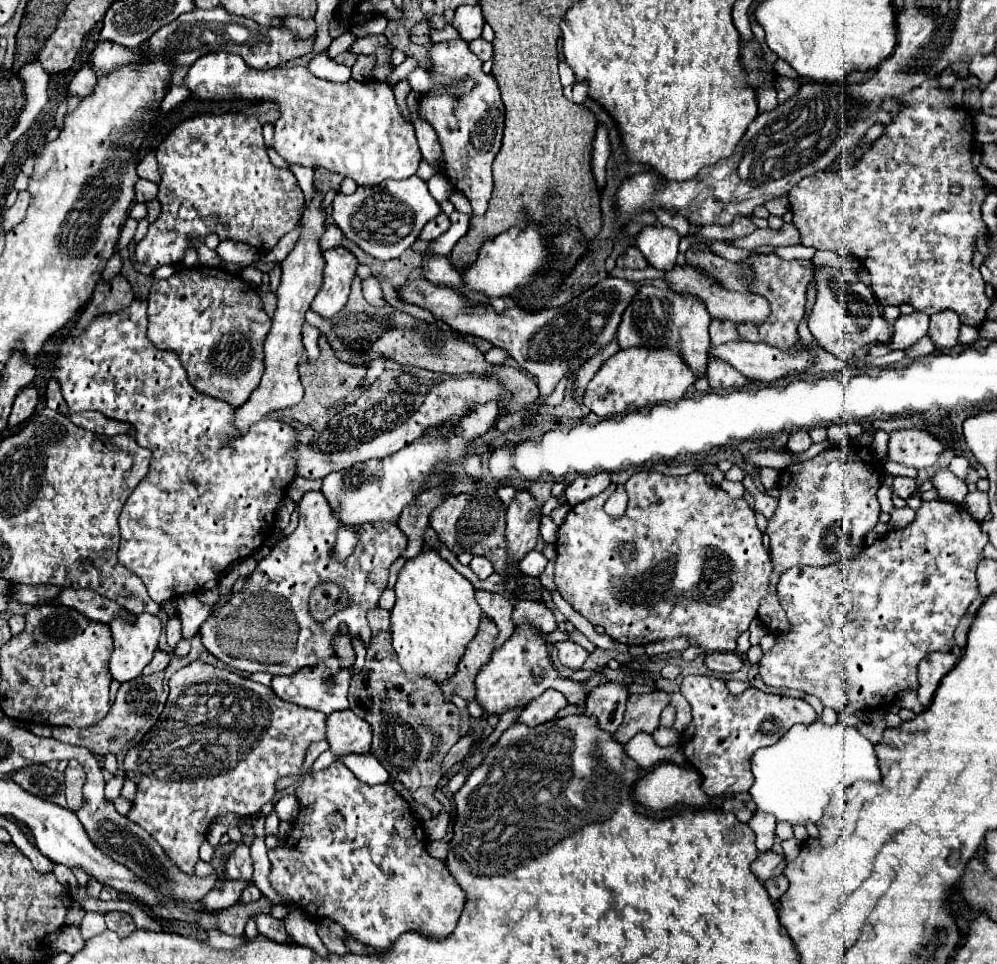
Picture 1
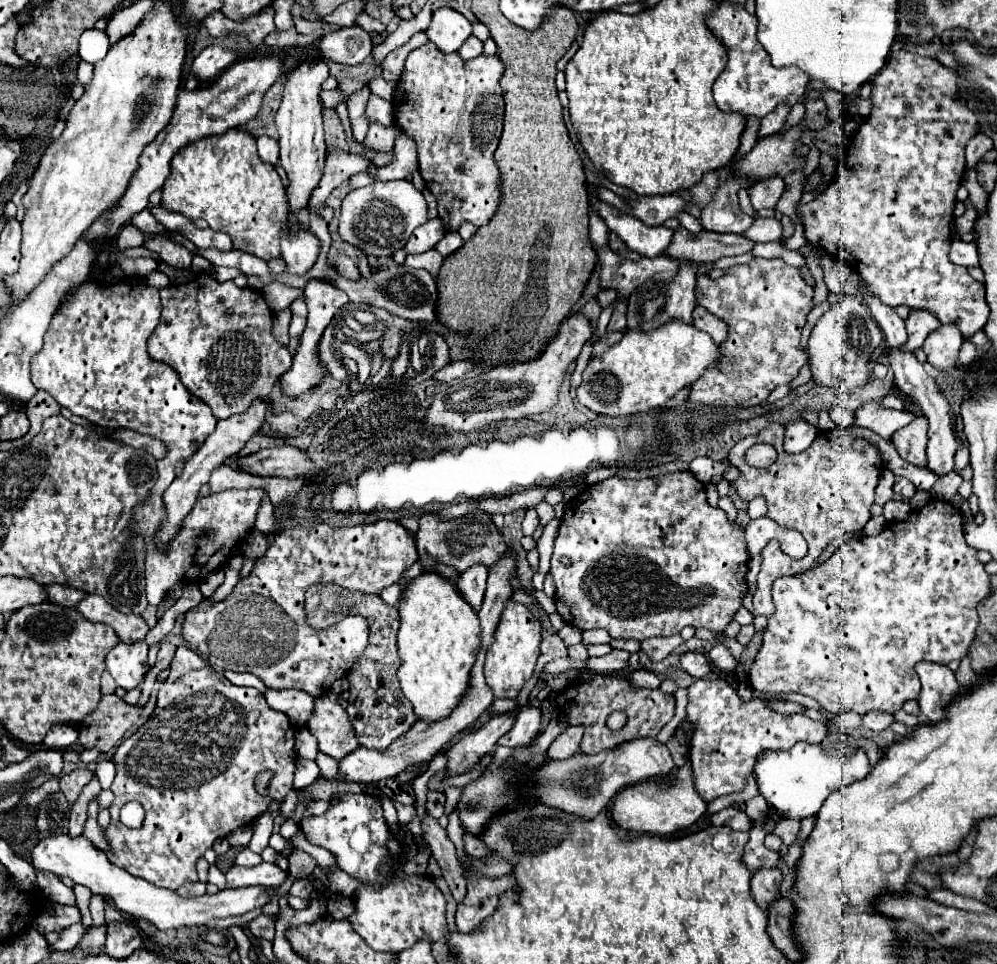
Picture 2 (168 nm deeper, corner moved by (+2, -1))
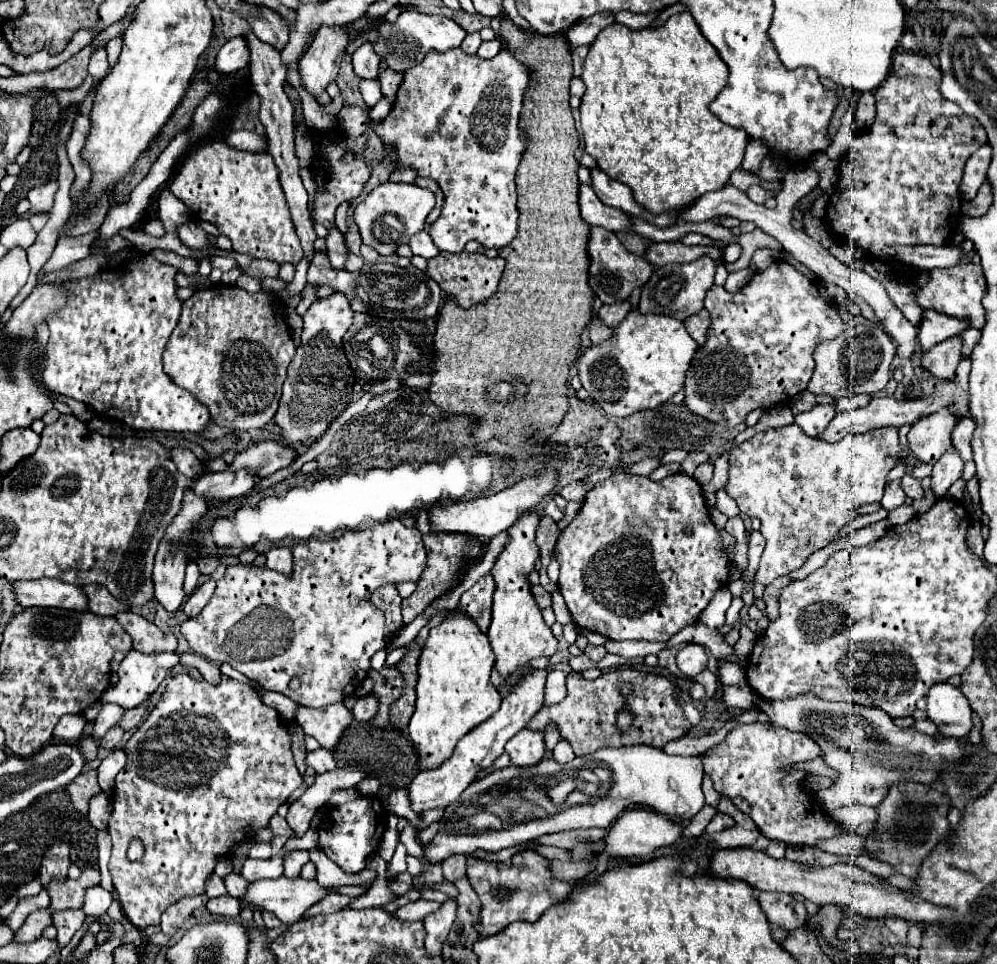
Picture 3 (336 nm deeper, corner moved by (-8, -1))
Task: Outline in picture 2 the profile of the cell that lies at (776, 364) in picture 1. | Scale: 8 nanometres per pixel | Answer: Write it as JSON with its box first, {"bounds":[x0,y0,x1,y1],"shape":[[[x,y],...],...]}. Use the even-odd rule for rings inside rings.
{"bounds":[576,322,722,416],"shape":[[[682,322],[662,324],[654,332],[626,330],[626,336],[614,348],[588,362],[576,398],[582,406],[606,416],[626,416],[666,406],[678,390],[694,384],[708,368],[722,364],[718,352],[720,348],[706,332]]]}

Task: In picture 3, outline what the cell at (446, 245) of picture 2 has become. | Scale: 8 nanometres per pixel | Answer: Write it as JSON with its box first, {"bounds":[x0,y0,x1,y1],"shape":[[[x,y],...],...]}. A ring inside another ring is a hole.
{"bounds":[408,230,440,258],"shape":[[[426,230],[416,232],[416,234],[410,238],[408,244],[410,244],[412,254],[422,256],[422,258],[432,258],[432,256],[440,254],[440,250],[434,246],[434,242],[432,242],[432,238],[430,238],[430,234],[428,234]]]}

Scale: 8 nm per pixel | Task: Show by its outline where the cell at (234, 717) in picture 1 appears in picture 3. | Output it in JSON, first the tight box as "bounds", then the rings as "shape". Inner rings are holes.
{"bounds":[108,674,302,930],"shape":[[[188,674],[172,676],[168,680],[168,686],[162,692],[158,704],[146,716],[142,726],[138,726],[138,730],[132,734],[132,738],[126,742],[124,750],[126,750],[128,762],[116,776],[116,788],[114,788],[114,794],[112,794],[112,814],[110,814],[110,820],[108,820],[108,832],[112,836],[110,874],[112,874],[114,890],[118,892],[118,900],[120,900],[120,906],[122,906],[126,918],[130,922],[134,922],[140,930],[144,930],[146,926],[160,924],[162,912],[170,904],[178,902],[180,898],[202,894],[204,892],[204,884],[206,884],[208,876],[214,872],[214,866],[216,866],[218,858],[220,856],[228,856],[230,850],[234,848],[234,844],[246,840],[250,834],[258,832],[260,828],[266,828],[270,818],[276,814],[278,806],[284,804],[302,784],[300,772],[298,772],[298,768],[294,764],[292,750],[290,750],[290,734],[288,734],[288,728],[280,722],[278,712],[274,708],[268,708],[268,706],[260,704],[260,698],[256,696],[256,692],[252,688],[248,688],[246,684],[236,682],[232,678],[226,678],[226,676],[222,676],[222,682],[218,686],[212,686],[206,680],[196,682]],[[132,838],[138,838],[144,844],[144,856],[140,860],[136,860],[136,862],[128,862],[126,860],[126,850],[128,850]]]}

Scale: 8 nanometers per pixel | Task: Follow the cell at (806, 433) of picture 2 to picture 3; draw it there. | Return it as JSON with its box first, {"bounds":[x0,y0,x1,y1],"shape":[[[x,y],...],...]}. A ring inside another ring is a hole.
{"bounds":[794,404,836,436],"shape":[[[818,404],[808,412],[796,414],[794,416],[794,424],[802,428],[802,432],[806,436],[818,436],[820,432],[824,432],[824,428],[830,424],[830,420],[836,416],[836,404]]]}

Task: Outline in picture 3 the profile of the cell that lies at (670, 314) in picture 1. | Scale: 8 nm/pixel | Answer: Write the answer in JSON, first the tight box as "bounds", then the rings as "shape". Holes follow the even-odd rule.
{"bounds":[638,256,718,320],"shape":[[[700,256],[700,268],[698,264],[666,264],[662,268],[656,268],[650,280],[644,284],[638,310],[686,320],[694,312],[700,312],[704,308],[704,296],[712,288],[716,266],[718,264],[710,256]],[[666,292],[672,292],[672,294],[666,294]]]}

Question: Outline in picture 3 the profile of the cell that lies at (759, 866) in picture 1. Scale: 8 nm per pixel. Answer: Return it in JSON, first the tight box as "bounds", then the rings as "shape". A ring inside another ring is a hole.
{"bounds":[756,892,806,932],"shape":[[[756,892],[756,900],[770,924],[776,924],[788,932],[806,924],[804,904],[796,904],[796,900],[790,894]]]}

